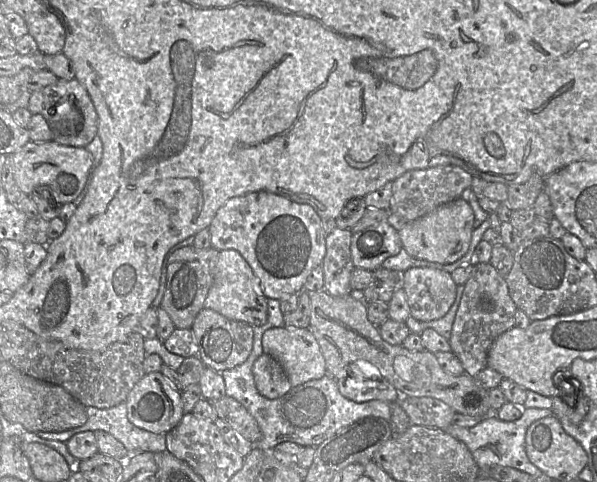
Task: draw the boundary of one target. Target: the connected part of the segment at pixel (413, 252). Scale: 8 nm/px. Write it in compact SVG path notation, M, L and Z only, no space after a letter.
M459 197L439 205L426 215L406 222L398 230L402 249L411 257L437 263L453 263L469 249L474 230L474 213L470 204Z

